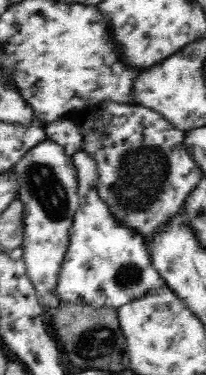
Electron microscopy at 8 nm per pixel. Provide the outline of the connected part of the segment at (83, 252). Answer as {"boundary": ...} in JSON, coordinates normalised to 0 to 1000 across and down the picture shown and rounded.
{"boundary":[[[417,403],[354,413],[379,456],[388,544],[340,613],[340,656],[291,715],[277,776],[311,811],[393,808],[456,824],[583,821],[709,787],[796,776],[806,747],[748,715],[709,632],[592,595],[476,515],[476,445]]]}

